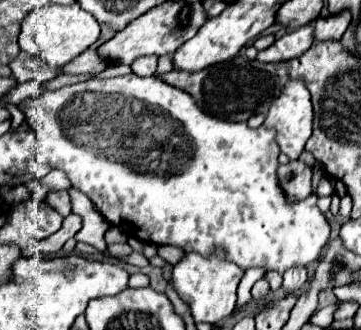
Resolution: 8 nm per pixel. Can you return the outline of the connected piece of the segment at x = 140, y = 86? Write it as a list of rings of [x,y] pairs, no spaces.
[[[125,75],[125,77],[115,77],[115,79],[89,79],[83,83],[65,85],[57,91],[43,91],[35,99],[25,99],[17,107],[27,117],[29,127],[37,135],[37,141],[39,141],[37,161],[49,165],[51,169],[65,171],[67,177],[71,177],[73,187],[77,187],[91,199],[91,203],[107,219],[107,223],[113,227],[119,227],[129,237],[137,237],[143,243],[153,243],[153,245],[177,245],[185,253],[195,251],[201,255],[211,255],[213,251],[223,249],[227,259],[237,263],[243,269],[267,267],[279,273],[285,273],[289,267],[299,267],[299,265],[305,267],[309,263],[317,263],[323,247],[327,245],[329,223],[323,217],[323,213],[317,209],[317,195],[309,195],[307,199],[293,203],[293,205],[287,201],[287,197],[283,199],[283,191],[279,189],[279,183],[275,181],[275,169],[279,167],[279,161],[277,161],[279,145],[275,145],[275,133],[271,133],[271,129],[265,129],[263,125],[257,129],[251,129],[247,123],[235,123],[235,121],[211,117],[199,109],[197,101],[189,93],[183,93],[181,89],[173,89],[171,85],[159,81],[157,77]]]

